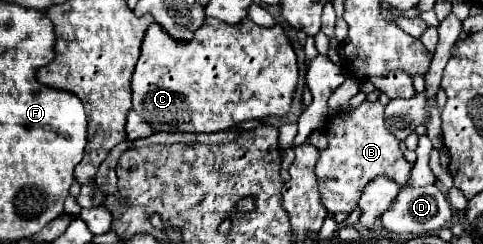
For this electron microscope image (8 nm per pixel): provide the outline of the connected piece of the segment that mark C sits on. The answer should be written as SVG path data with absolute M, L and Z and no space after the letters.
M207 19L191 43L179 43L153 23L131 85L133 109L155 131L217 133L251 119L285 117L297 85L297 57L279 25L265 29L251 19L239 25Z

